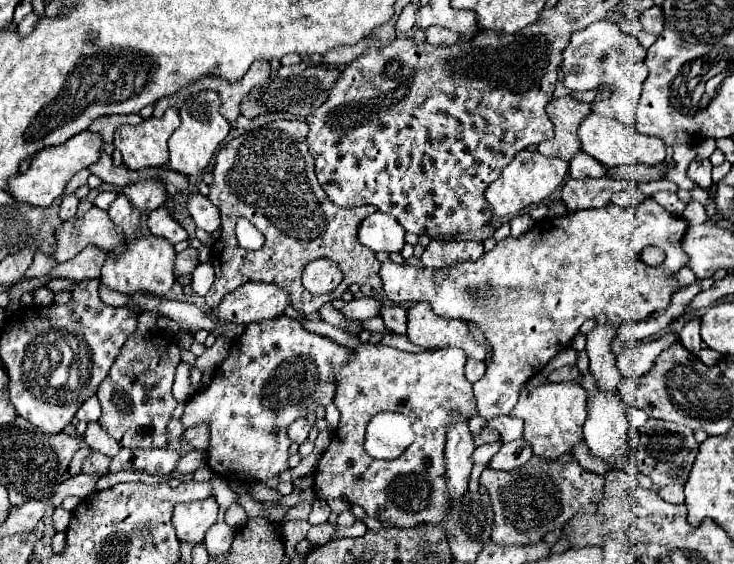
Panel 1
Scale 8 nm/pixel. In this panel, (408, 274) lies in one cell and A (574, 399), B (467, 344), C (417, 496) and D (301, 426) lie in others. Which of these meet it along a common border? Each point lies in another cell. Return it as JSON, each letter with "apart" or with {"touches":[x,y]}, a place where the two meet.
{"A":{"touches":[516,402]},"B":{"touches":[438,314]},"C":{"touches":[475,399]},"D":"apart"}

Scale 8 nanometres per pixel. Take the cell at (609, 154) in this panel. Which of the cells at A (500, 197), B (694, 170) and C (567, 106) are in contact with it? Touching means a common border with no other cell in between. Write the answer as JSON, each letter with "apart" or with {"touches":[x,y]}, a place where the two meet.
{"A":"apart","B":"apart","C":{"touches":[577,131]}}

